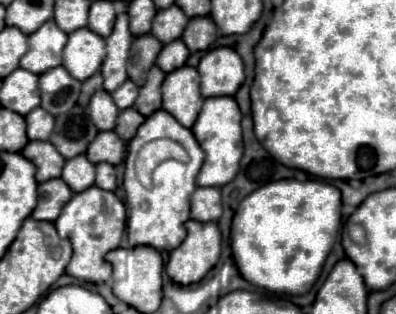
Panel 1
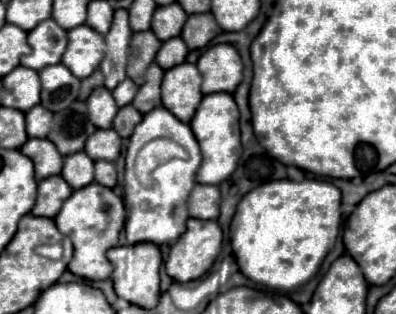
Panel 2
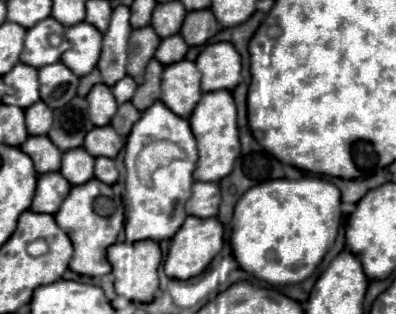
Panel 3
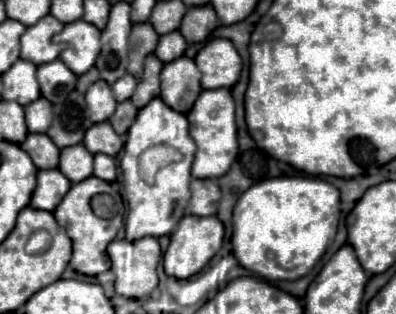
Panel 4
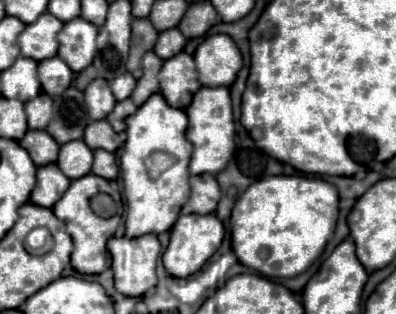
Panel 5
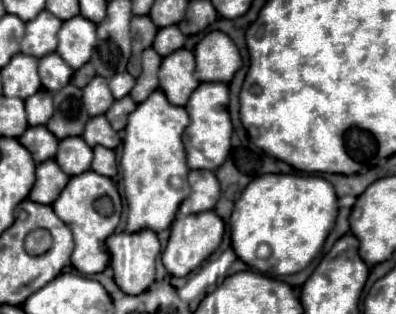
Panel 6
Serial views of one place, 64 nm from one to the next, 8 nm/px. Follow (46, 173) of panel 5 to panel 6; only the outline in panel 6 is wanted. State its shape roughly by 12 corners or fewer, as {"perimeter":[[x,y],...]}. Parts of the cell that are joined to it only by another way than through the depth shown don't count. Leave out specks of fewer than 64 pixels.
{"perimeter":[[56,160],[36,168],[36,184],[28,198],[52,204],[70,178]]}

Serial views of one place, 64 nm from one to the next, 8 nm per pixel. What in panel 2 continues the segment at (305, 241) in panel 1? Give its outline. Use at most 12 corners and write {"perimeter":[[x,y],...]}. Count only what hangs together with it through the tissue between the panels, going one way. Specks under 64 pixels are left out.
{"perimeter":[[272,180],[232,218],[240,272],[296,290],[340,232],[340,190]]}

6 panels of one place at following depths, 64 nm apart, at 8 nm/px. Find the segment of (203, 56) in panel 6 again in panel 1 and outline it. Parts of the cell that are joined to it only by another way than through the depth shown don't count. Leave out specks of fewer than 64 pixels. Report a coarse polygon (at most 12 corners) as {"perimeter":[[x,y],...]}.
{"perimeter":[[214,48],[198,64],[204,98],[234,96],[242,58]]}

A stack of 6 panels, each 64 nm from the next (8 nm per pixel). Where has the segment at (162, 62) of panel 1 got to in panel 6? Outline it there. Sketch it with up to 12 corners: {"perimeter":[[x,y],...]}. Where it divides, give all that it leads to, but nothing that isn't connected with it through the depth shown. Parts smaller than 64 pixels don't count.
{"perimeter":[[178,26],[160,28],[154,50],[164,58],[184,46]]}

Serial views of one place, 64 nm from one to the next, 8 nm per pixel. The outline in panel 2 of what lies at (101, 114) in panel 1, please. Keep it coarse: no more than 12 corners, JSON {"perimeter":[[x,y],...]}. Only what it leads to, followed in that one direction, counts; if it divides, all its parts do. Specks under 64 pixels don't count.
{"perimeter":[[96,88],[86,104],[96,128],[112,128],[118,106],[112,92]]}

